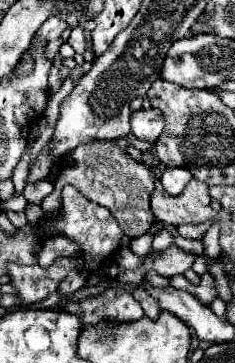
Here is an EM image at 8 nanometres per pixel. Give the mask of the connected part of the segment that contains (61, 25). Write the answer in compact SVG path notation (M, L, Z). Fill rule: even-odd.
M52 16L52 18L48 18L48 20L44 22L44 26L38 30L36 36L42 36L42 38L46 38L46 40L56 40L66 28L68 28L68 24L66 24L64 20Z

